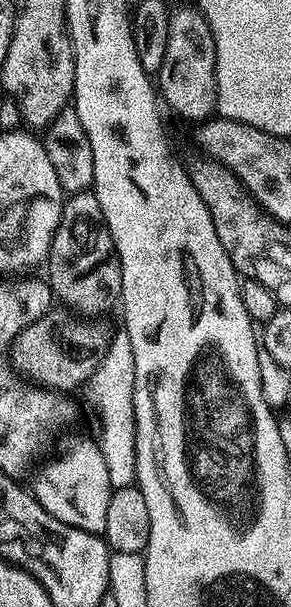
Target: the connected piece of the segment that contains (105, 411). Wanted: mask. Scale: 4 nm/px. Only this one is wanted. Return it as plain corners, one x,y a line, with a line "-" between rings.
104,365
97,366
94,374
88,378
86,390
92,394
92,403
96,406
96,411
100,414
100,435
98,442
102,449
102,457
106,457
106,469
110,472
110,485
113,489
118,487
130,487
136,481
136,418
134,417
134,385
137,380
131,374
118,376
108,376
108,371

